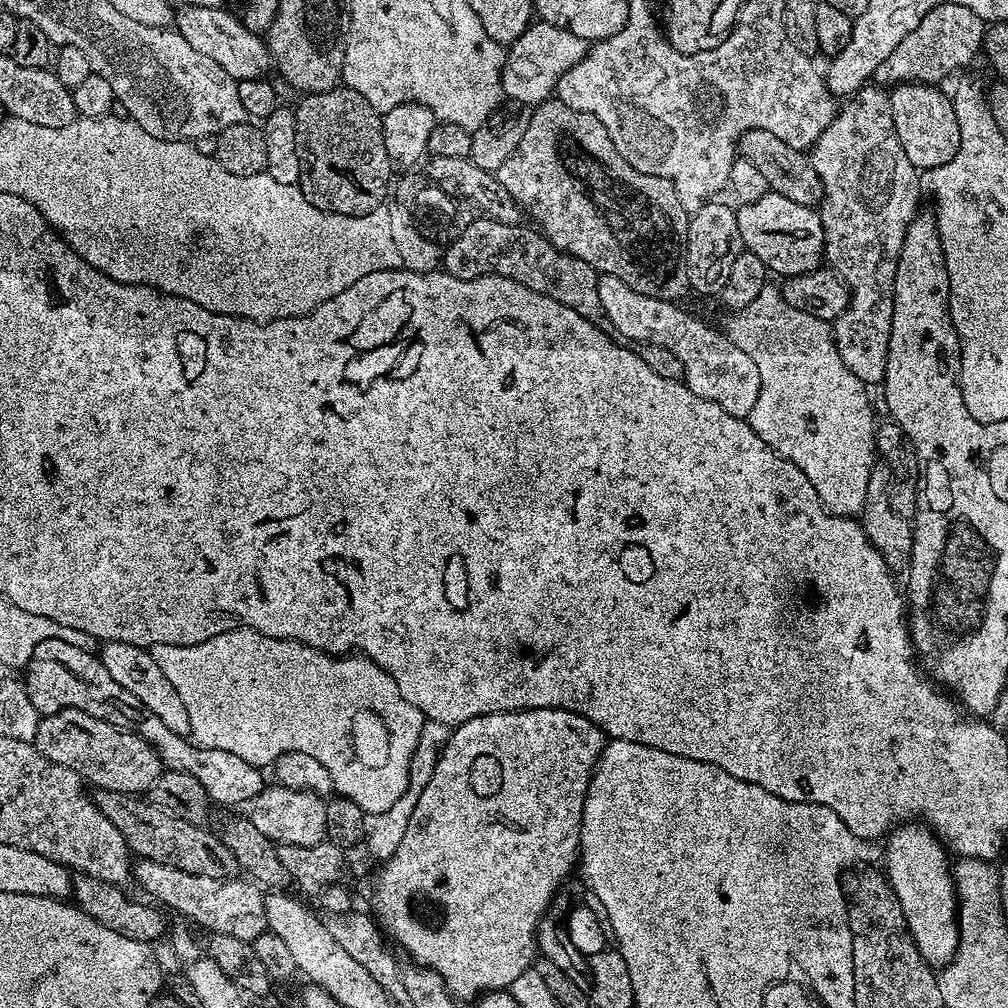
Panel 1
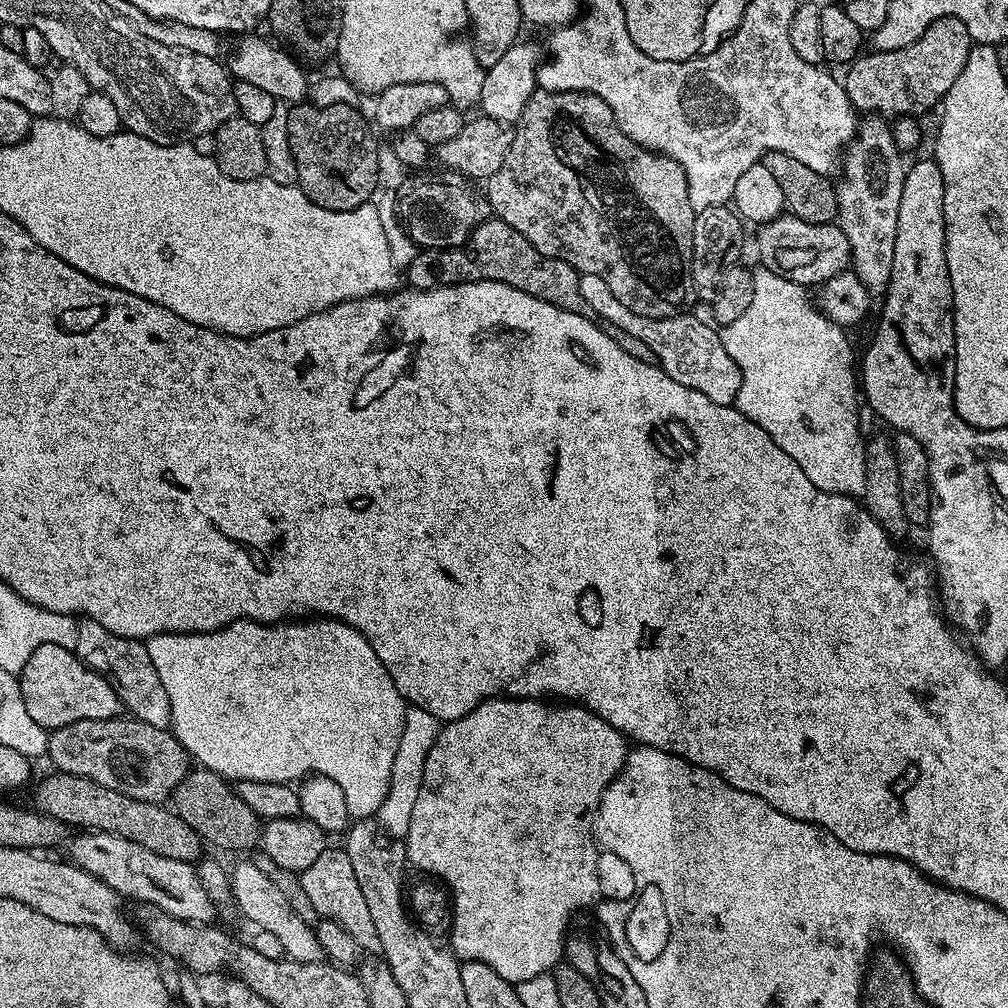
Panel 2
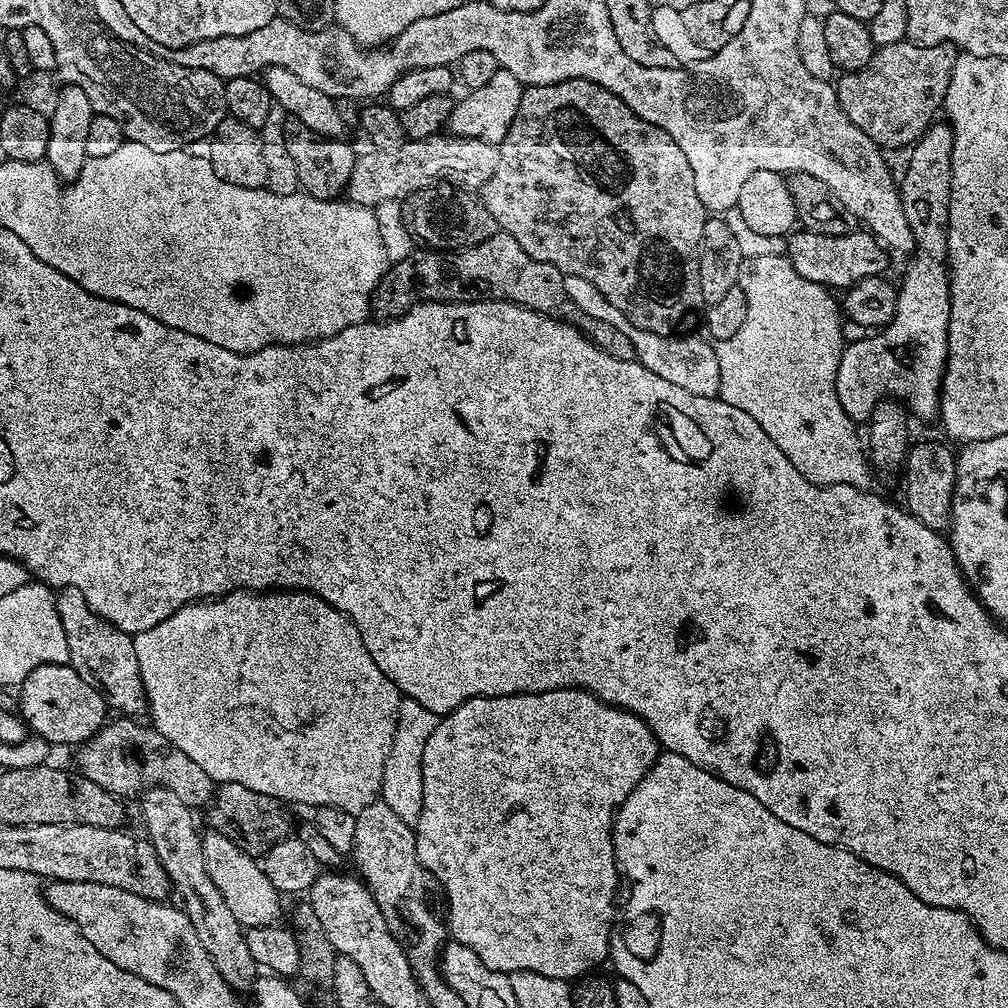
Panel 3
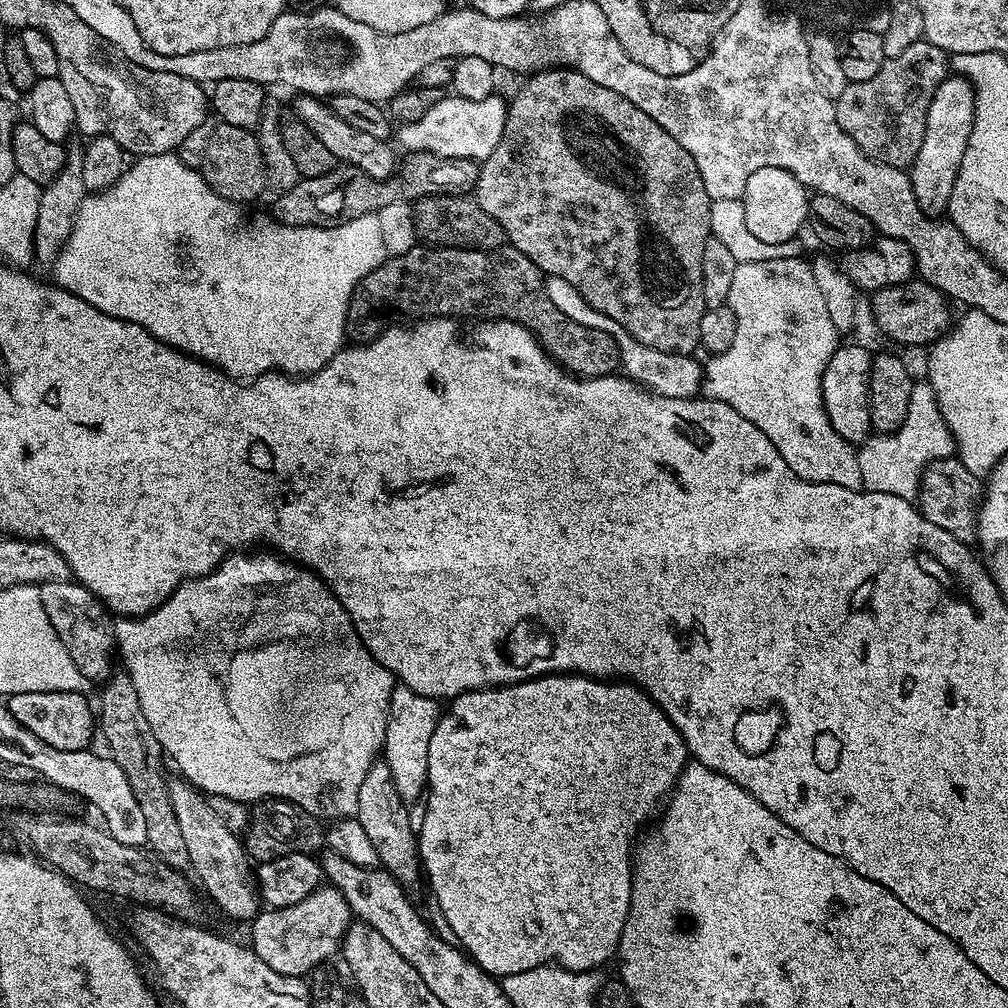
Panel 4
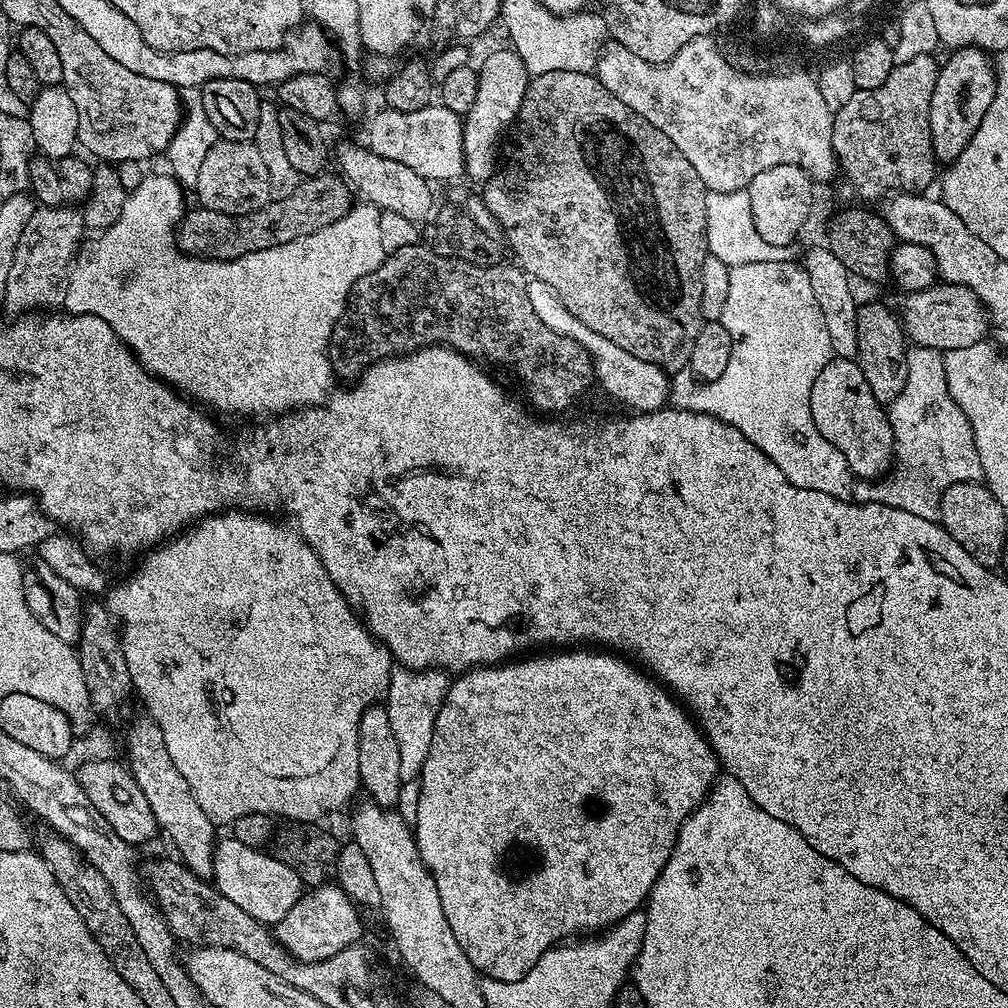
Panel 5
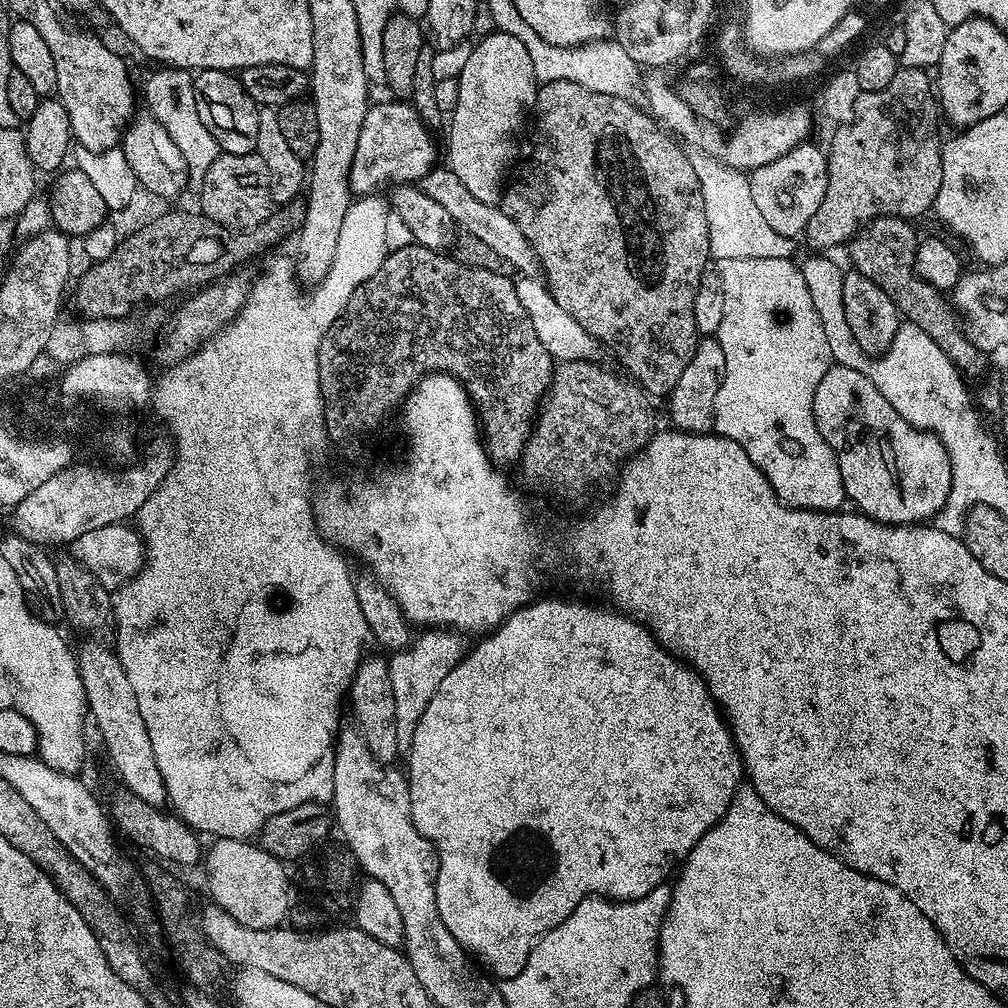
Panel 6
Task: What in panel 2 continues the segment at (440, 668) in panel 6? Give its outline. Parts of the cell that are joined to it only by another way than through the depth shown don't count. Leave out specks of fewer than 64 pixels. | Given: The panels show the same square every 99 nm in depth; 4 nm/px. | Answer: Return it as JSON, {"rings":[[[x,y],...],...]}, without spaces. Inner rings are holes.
{"rings":[[[409,707],[405,711],[402,737],[399,738],[393,769],[390,772],[390,786],[376,815],[377,824],[388,836],[403,839],[408,835],[410,817],[414,812],[415,799],[418,798],[418,790],[421,789],[424,777],[426,755],[437,740],[441,727],[441,721],[420,707]]]}

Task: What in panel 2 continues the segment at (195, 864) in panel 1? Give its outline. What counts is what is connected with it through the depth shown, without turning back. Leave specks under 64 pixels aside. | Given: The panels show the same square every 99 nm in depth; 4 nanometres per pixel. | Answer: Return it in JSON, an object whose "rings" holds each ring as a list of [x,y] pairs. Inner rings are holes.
{"rings":[[[57,771],[51,775],[37,786],[36,800],[41,804],[37,805],[53,820],[59,820],[66,826],[77,824],[80,830],[109,832],[118,838],[133,840],[138,842],[138,846],[146,846],[146,850],[154,850],[154,854],[162,858],[189,862],[197,859],[196,831],[186,826],[186,822],[171,807],[126,798],[126,794],[118,794],[118,790],[106,790],[106,786],[90,782],[90,778],[78,778],[74,774]]]}

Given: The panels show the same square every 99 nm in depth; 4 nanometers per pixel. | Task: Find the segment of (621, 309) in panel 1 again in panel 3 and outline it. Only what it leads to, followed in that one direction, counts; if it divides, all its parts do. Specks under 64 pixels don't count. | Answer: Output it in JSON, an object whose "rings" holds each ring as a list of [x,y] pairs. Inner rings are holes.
{"rings":[[[628,324],[624,328],[624,333],[626,338],[630,338],[630,342],[634,342],[636,359],[642,366],[646,366],[646,370],[654,370],[658,378],[666,378],[666,382],[674,382],[674,386],[690,390],[690,394],[698,394],[702,398],[719,397],[720,371],[716,349],[703,335],[702,337],[680,336],[681,334],[659,336],[653,332],[645,332],[637,324]]]}

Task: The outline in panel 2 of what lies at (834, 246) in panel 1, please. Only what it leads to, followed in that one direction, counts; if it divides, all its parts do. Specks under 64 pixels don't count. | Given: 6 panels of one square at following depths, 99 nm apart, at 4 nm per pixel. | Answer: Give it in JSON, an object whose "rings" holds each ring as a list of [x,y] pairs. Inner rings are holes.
{"rings":[[[875,114],[869,115],[859,121],[856,137],[843,153],[844,181],[836,184],[836,214],[842,234],[846,234],[852,247],[851,271],[876,298],[887,293],[894,262],[898,202],[902,202],[902,182],[906,171],[903,158],[889,121]]]}

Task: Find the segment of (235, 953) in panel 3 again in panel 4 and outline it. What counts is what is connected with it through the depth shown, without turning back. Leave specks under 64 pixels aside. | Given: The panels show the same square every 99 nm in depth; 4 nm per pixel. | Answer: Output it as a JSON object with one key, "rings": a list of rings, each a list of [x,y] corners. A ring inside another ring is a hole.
{"rings":[[[120,670],[109,675],[103,681],[102,687],[104,689],[100,692],[100,708],[98,704],[98,732],[99,735],[100,732],[104,735],[109,748],[107,751],[112,760],[122,766],[126,782],[130,782],[130,790],[134,790],[134,798],[138,798],[138,806],[146,817],[147,847],[171,868],[187,869],[189,862],[185,840],[168,797],[169,781],[164,778],[166,753],[160,747],[158,738],[154,738],[154,730],[150,730],[146,714],[142,714],[142,705],[138,702],[134,682],[130,682],[127,672]]]}

